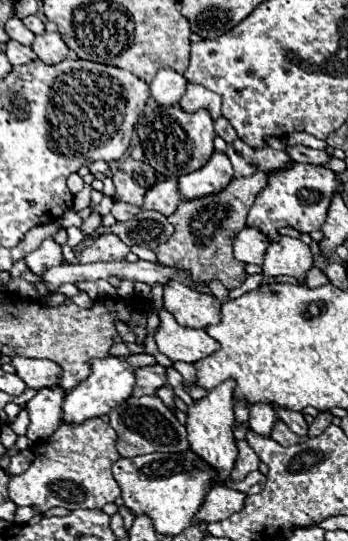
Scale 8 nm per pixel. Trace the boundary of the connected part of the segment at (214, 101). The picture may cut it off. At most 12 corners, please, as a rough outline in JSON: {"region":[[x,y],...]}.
{"region":[[188,83],[178,107],[188,113],[206,109],[220,117],[222,97]]}

